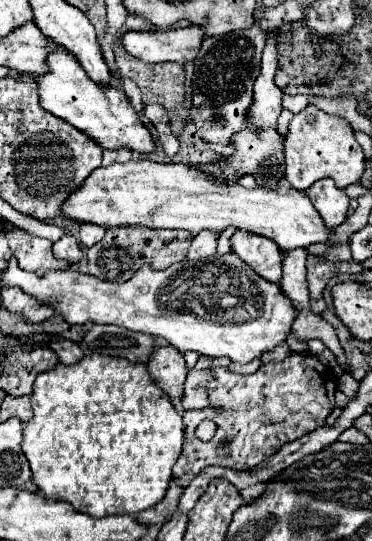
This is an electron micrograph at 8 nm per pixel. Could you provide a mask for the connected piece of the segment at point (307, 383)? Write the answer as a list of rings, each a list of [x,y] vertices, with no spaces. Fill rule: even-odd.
[[[289,354],[283,362],[269,362],[263,364],[255,374],[233,374],[227,368],[215,368],[213,380],[209,382],[209,406],[197,412],[185,412],[185,442],[183,442],[183,454],[179,456],[177,464],[173,466],[173,478],[181,480],[181,484],[189,486],[189,480],[197,476],[203,468],[215,464],[215,466],[227,466],[235,470],[251,470],[259,462],[267,460],[277,448],[281,448],[285,442],[293,442],[301,438],[303,434],[311,432],[313,428],[325,426],[327,416],[335,408],[335,390],[337,380],[329,366],[321,364],[311,354]],[[201,420],[213,420],[217,424],[217,432],[209,442],[201,442],[193,432],[199,426]]]

